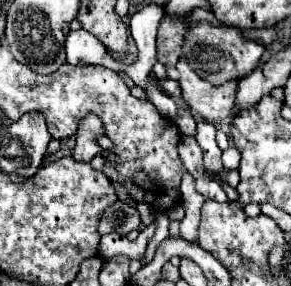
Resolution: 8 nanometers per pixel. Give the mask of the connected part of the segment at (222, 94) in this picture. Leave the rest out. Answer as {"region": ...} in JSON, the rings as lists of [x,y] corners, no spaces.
{"region":[[[180,58],[176,64],[180,78],[178,84],[182,88],[182,100],[186,106],[204,118],[206,122],[222,122],[232,114],[234,94],[238,88],[238,80],[230,78],[222,86],[214,86],[208,80],[200,78],[188,64],[186,58]]]}

